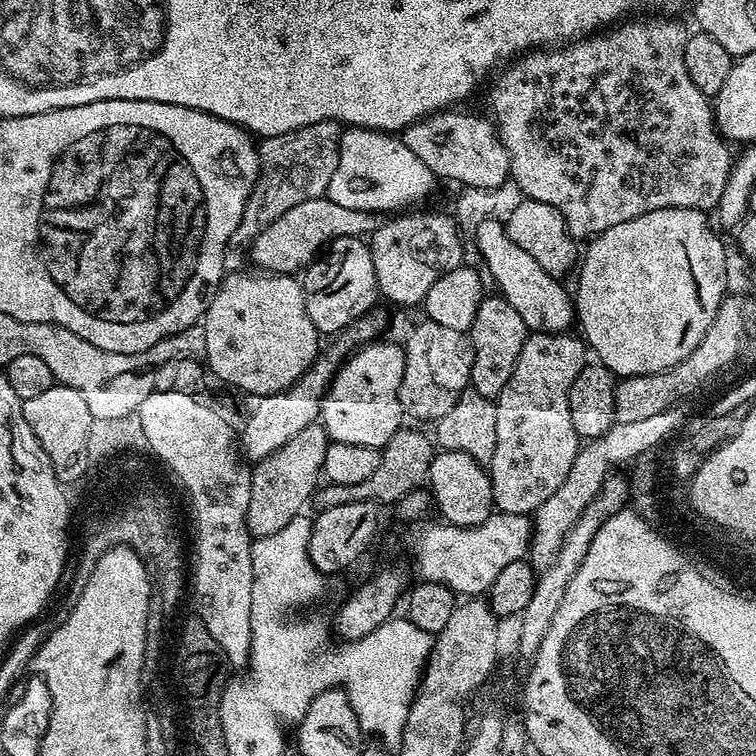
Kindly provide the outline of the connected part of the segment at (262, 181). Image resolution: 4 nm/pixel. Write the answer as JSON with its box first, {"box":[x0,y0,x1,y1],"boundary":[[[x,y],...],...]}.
{"box":[231,120,343,245],"boundary":[[[323,120],[286,134],[265,136],[259,141],[260,173],[246,202],[246,210],[242,210],[240,225],[231,238],[233,245],[250,245],[291,207],[327,195],[330,180],[338,166],[343,131],[343,125],[336,121]]]}

